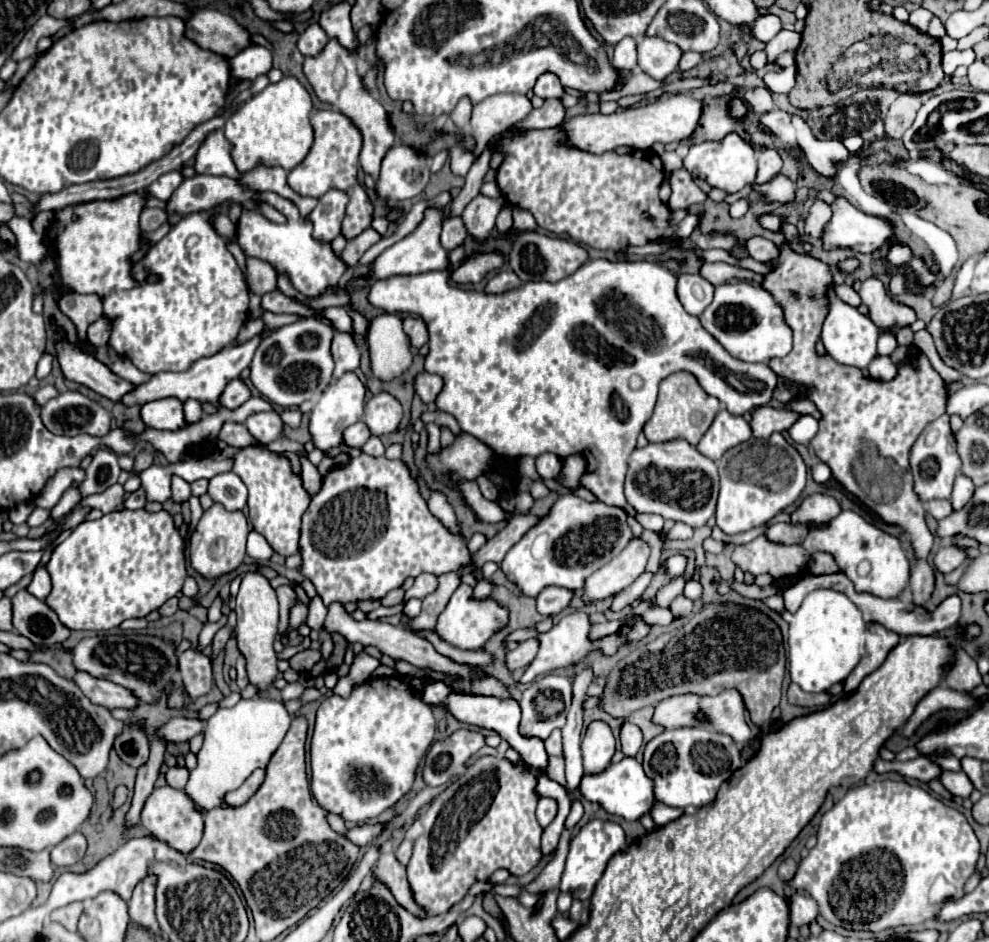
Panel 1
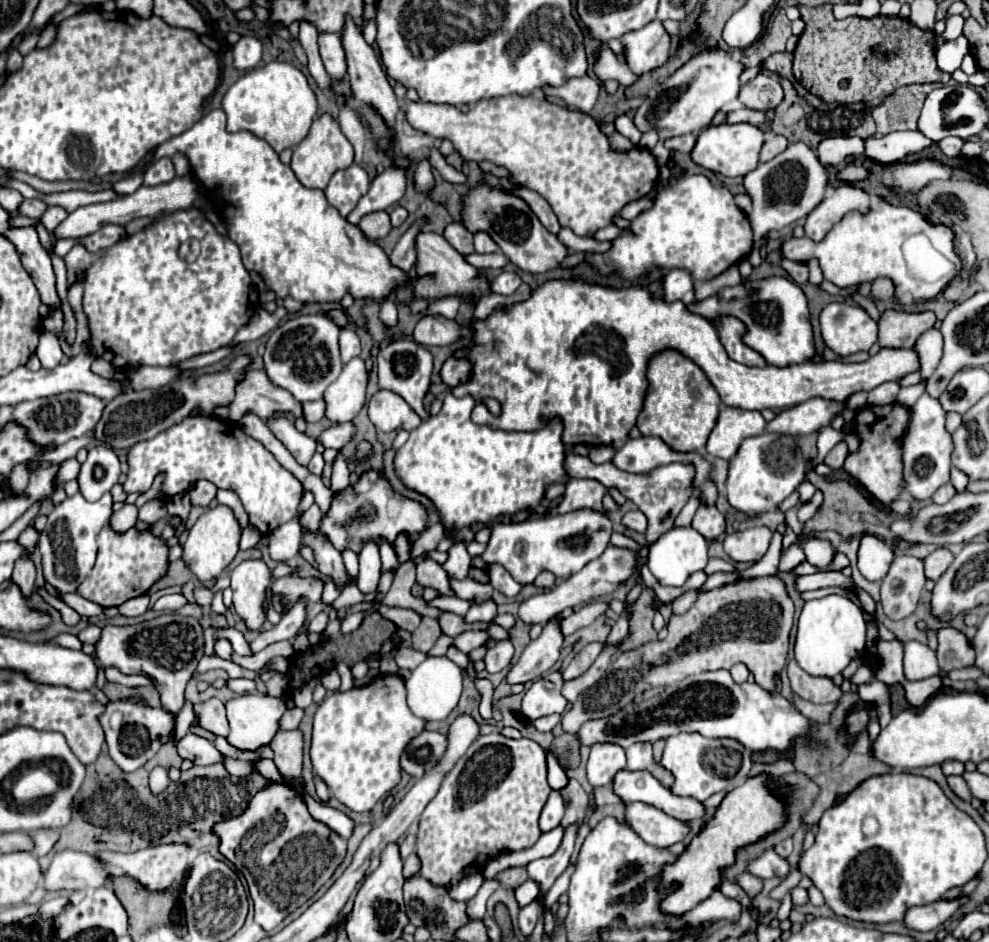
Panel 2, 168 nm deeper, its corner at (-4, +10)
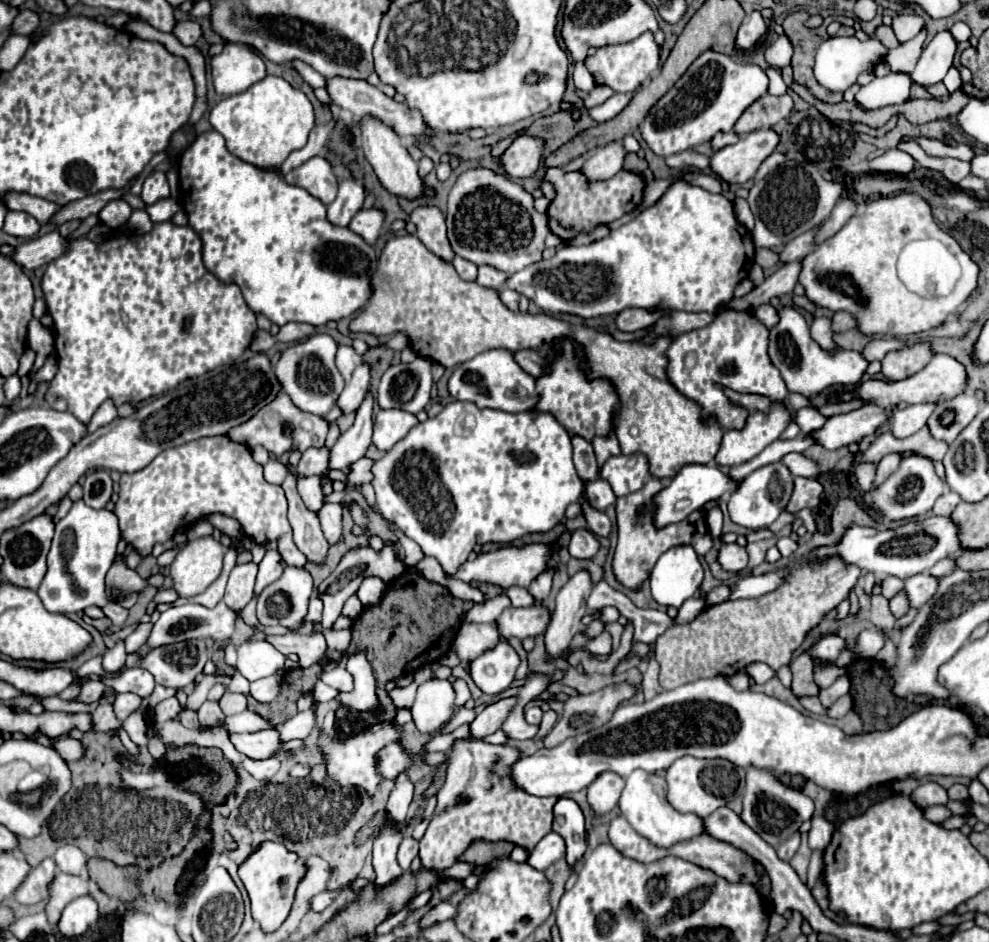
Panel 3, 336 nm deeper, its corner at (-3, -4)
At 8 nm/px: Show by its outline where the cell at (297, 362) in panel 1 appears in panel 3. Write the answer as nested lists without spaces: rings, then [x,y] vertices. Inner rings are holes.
[[[318,333],[282,351],[278,363],[274,365],[276,379],[280,379],[282,389],[290,395],[298,409],[312,415],[326,415],[334,407],[334,401],[344,389],[344,379],[334,363],[336,347],[336,341],[328,333]]]

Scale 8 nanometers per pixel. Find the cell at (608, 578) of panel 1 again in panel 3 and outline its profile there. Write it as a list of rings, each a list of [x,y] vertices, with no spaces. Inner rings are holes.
[[[534,603],[532,607],[524,607],[524,609],[508,607],[496,619],[502,637],[518,637],[518,639],[542,635],[550,621],[552,621],[552,613],[542,603]]]

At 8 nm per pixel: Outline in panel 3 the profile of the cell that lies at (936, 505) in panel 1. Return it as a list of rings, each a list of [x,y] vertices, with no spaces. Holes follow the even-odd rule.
[[[946,491],[934,505],[932,513],[934,515],[952,515],[952,511],[956,509],[956,505],[960,503],[960,495],[956,495],[954,491]]]

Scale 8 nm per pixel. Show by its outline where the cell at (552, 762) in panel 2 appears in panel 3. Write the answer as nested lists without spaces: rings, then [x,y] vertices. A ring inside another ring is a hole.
[[[558,797],[554,807],[554,825],[552,829],[560,833],[566,841],[566,861],[568,865],[580,863],[586,851],[586,827],[584,815],[574,799]]]

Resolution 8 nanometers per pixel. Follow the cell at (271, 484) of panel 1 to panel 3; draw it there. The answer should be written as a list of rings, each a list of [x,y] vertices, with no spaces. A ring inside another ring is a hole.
[[[204,437],[192,443],[184,443],[180,447],[170,447],[162,451],[148,467],[136,473],[122,473],[120,479],[120,493],[116,501],[116,517],[120,521],[122,535],[128,543],[132,543],[142,555],[150,555],[154,543],[168,541],[178,527],[194,525],[206,513],[224,513],[240,521],[244,533],[252,537],[258,545],[266,545],[268,541],[278,541],[277,549],[289,566],[303,567],[308,561],[296,547],[290,523],[288,523],[288,499],[284,499],[284,489],[280,485],[272,485],[264,479],[262,465],[258,465],[248,447],[242,443],[234,443],[228,437]]]

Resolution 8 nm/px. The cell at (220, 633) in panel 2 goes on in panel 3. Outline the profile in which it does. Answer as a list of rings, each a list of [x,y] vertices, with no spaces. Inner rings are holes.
[[[270,675],[270,677],[262,677],[258,681],[252,681],[250,683],[250,695],[256,701],[270,703],[280,693],[280,681],[282,681],[280,675]]]

